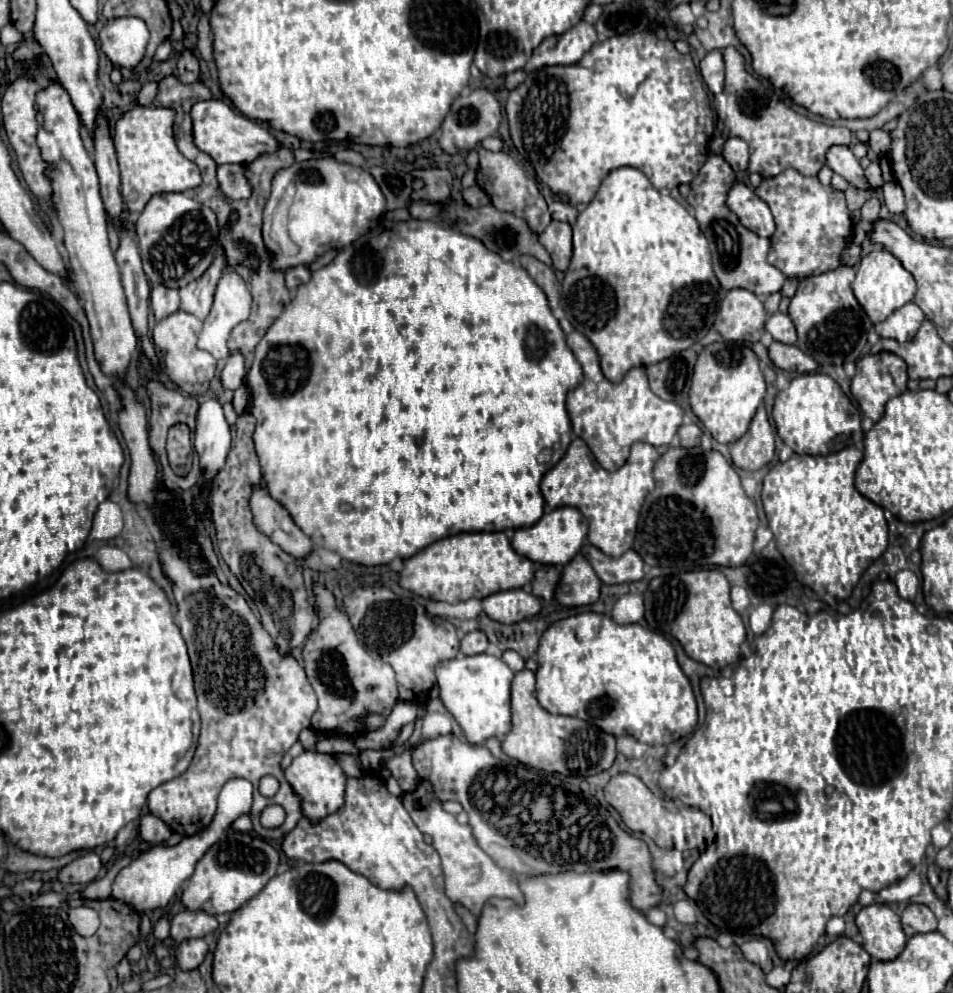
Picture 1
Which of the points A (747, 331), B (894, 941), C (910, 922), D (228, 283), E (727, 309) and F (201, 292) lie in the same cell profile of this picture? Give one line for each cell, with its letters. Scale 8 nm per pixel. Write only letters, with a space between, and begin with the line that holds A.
A E
B
C
D
F

